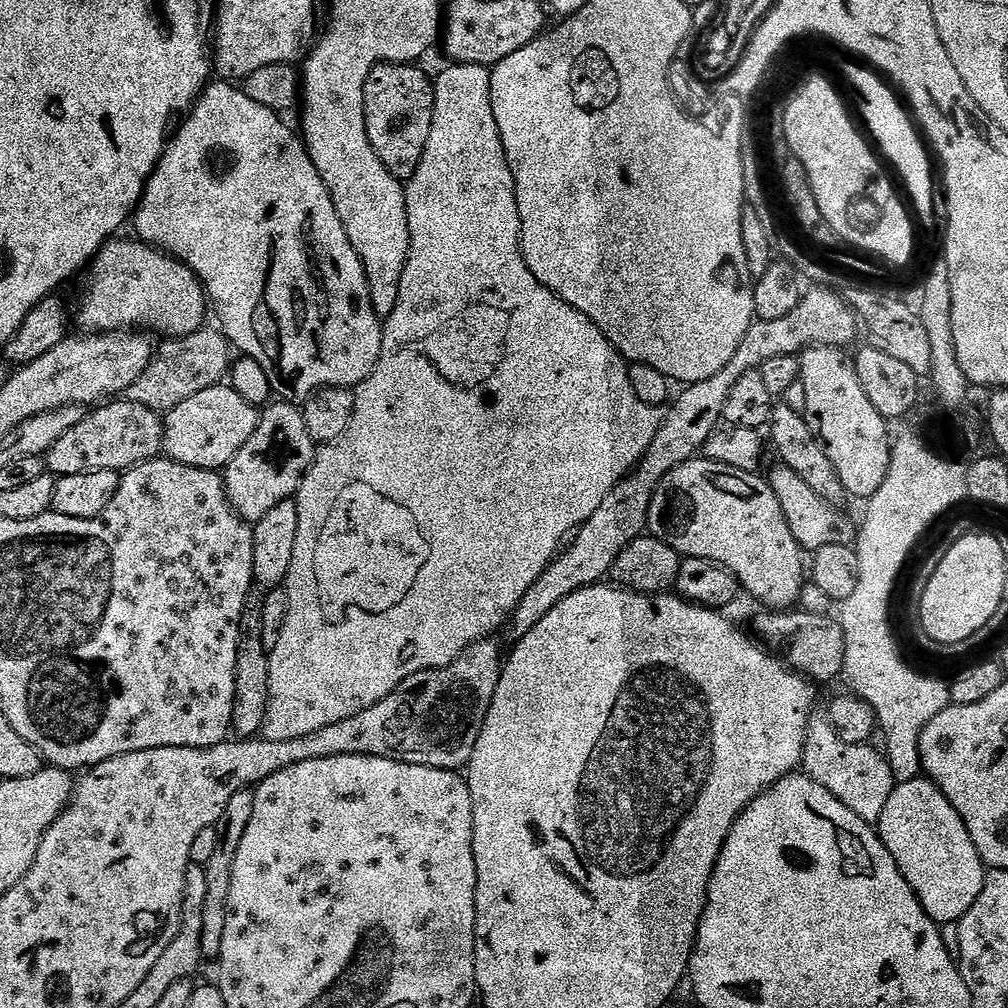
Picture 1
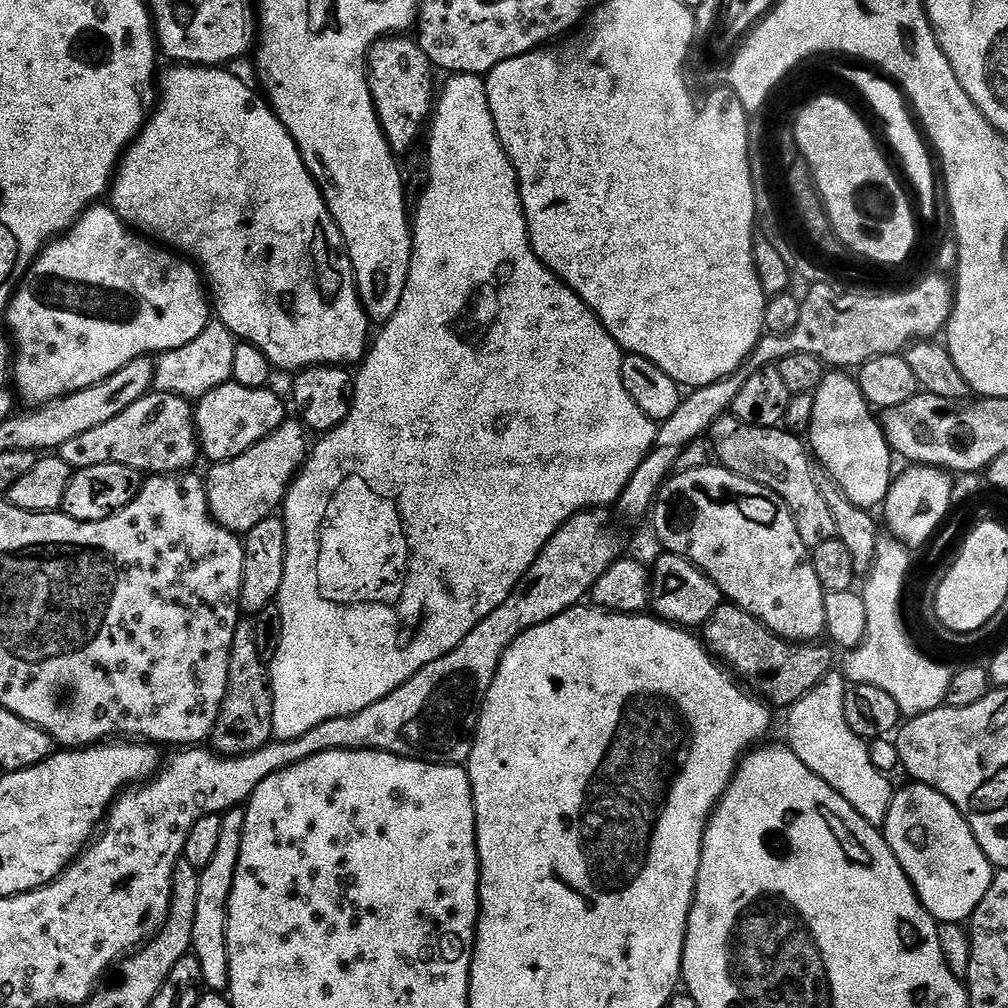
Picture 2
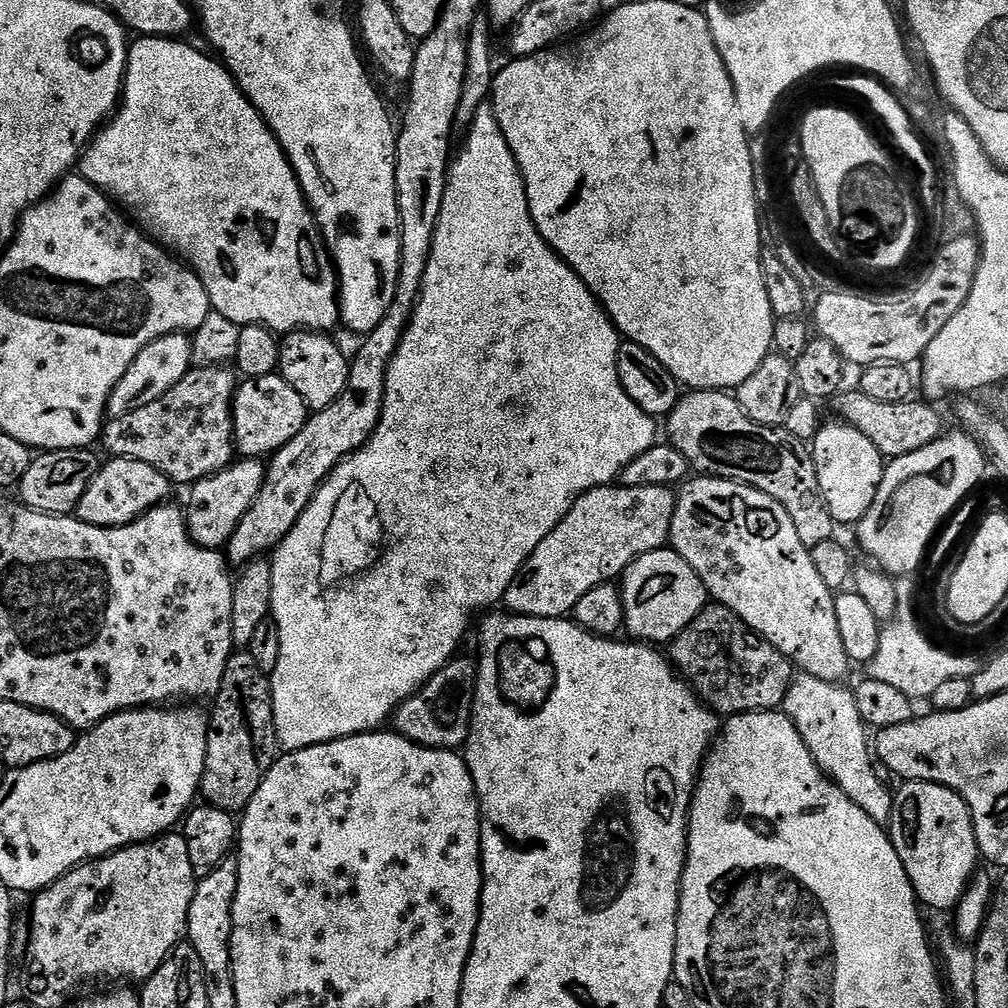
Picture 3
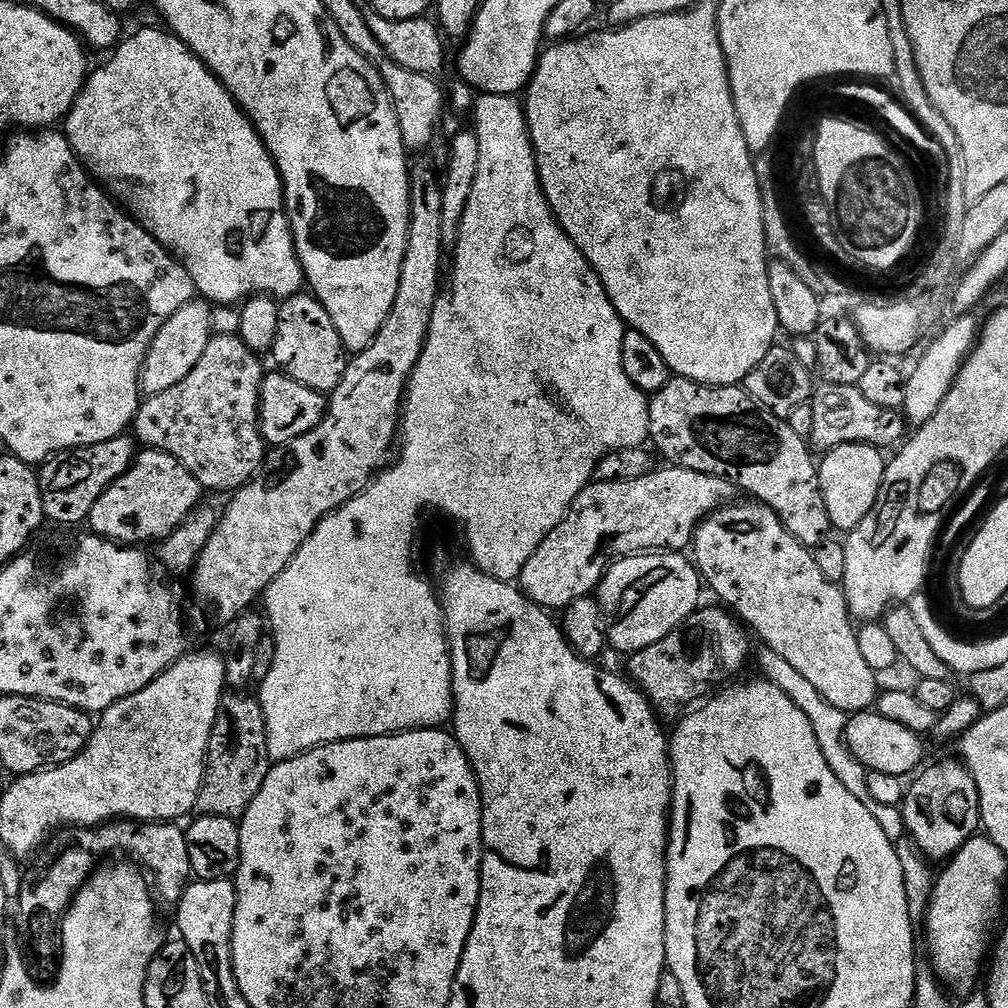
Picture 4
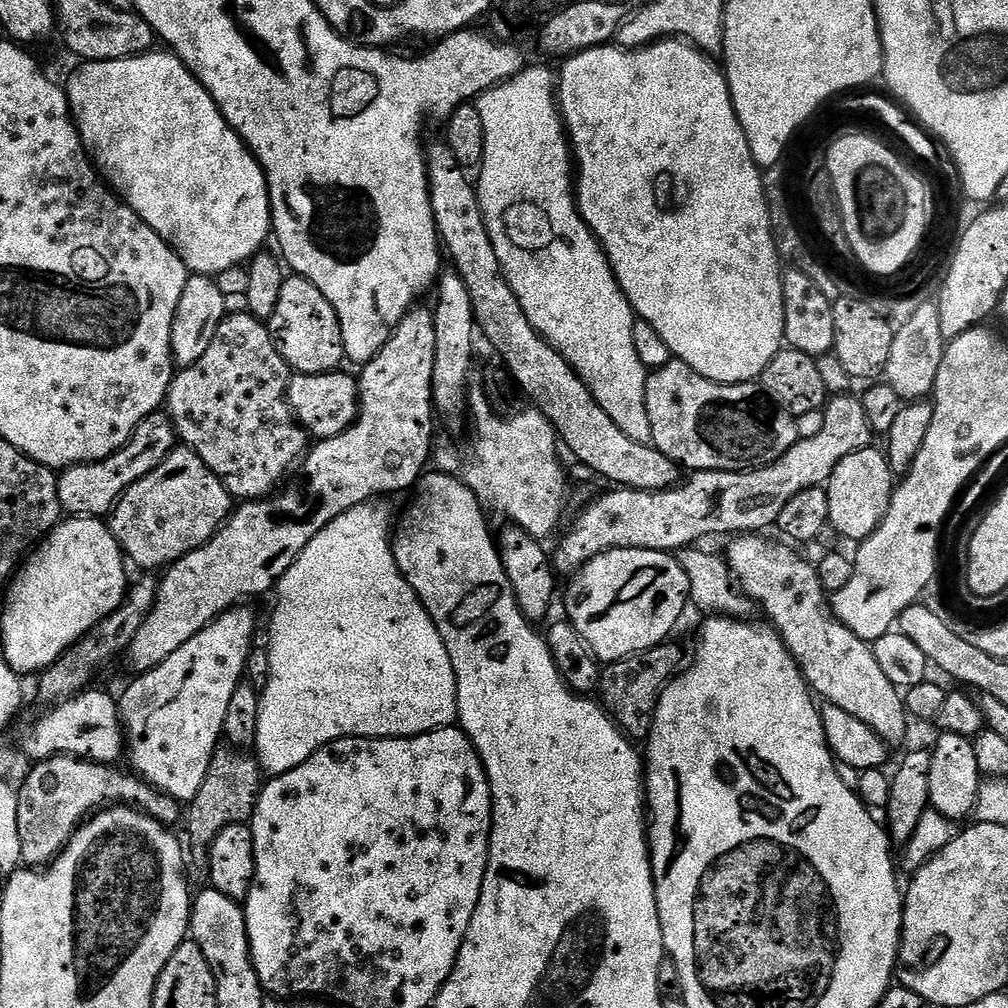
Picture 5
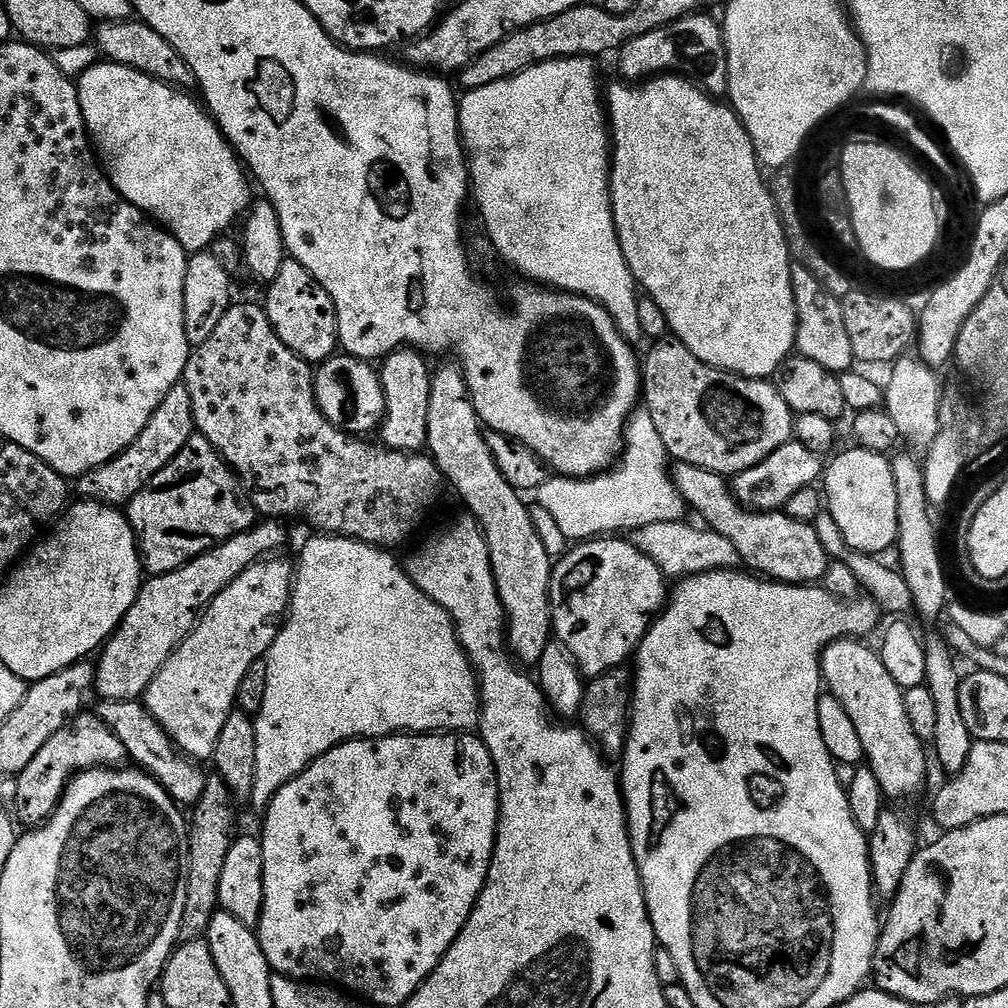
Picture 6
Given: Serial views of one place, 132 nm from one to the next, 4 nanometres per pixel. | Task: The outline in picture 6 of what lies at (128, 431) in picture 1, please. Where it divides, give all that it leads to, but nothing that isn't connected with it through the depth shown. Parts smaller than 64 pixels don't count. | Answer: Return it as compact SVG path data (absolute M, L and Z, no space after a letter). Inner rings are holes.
M233 303L232 307L222 314L222 322L210 334L207 342L202 342L188 357L188 365L184 371L182 381L190 390L190 400L194 402L194 422L196 432L210 442L218 454L227 462L232 471L236 473L241 485L247 489L246 495L255 506L257 513L264 518L284 518L280 516L301 516L309 520L316 527L315 531L330 536L348 536L351 540L360 540L364 544L375 544L376 547L385 550L396 550L399 544L404 544L416 532L416 527L428 516L428 511L440 500L440 491L446 488L446 481L435 460L428 454L417 454L414 452L401 452L395 448L386 448L379 443L363 444L363 439L355 435L340 431L332 425L322 414L322 410L316 401L316 377L313 365L309 364L290 346L278 338L274 326L268 320L267 311L256 304Z

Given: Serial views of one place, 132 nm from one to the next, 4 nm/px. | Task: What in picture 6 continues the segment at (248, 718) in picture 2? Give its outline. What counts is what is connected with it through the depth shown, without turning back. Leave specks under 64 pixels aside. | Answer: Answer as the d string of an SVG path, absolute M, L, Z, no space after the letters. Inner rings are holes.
M209 775L206 790L195 808L190 812L188 829L188 881L184 887L186 910L182 910L180 934L184 940L203 937L208 931L214 914L220 908L218 886L222 882L222 868L236 828L236 807L232 791L221 776ZM233 831L233 832L232 832Z

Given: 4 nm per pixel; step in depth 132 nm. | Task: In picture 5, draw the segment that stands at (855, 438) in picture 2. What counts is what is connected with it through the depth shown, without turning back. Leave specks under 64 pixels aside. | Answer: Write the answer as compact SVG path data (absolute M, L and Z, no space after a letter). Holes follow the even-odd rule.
M879 447L863 448L838 462L834 474L830 474L826 485L830 514L828 523L837 528L848 540L867 540L886 518L894 491L894 473L888 465L888 457Z

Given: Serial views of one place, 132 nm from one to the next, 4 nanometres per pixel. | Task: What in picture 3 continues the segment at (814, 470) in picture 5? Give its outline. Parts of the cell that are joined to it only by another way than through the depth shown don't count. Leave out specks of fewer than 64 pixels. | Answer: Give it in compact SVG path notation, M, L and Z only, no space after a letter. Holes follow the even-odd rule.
M858 390L841 391L835 397L836 412L843 423L854 426L854 430L862 430L874 446L886 458L895 458L902 454L910 454L914 450L922 450L930 442L934 442L945 431L944 420L935 412L931 403L923 399L913 398L906 402L877 402ZM662 485L591 488L578 497L566 518L562 518L562 522L558 522L558 526L554 526L554 530L550 530L542 542L538 542L538 550L530 554L514 582L510 582L502 601L503 607L508 607L505 609L509 613L518 616L555 620L567 617L582 594L599 584L615 581L642 554L650 554L669 543L675 505L676 492Z

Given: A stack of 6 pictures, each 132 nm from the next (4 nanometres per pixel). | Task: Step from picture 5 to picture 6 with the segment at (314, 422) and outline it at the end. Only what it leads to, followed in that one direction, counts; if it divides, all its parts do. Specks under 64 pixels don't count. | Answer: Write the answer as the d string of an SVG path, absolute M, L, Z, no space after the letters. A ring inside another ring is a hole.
M337 354L315 369L316 401L322 414L333 426L349 434L364 434L381 427L388 411L380 373L369 361Z

